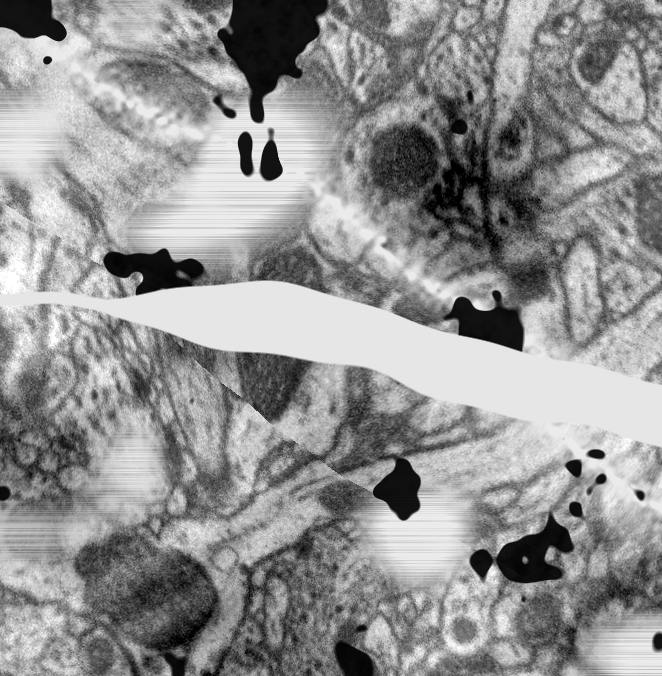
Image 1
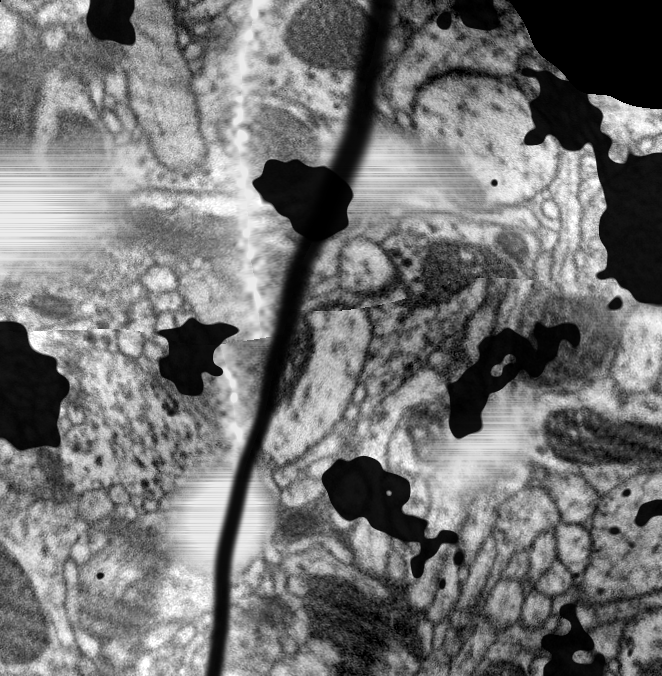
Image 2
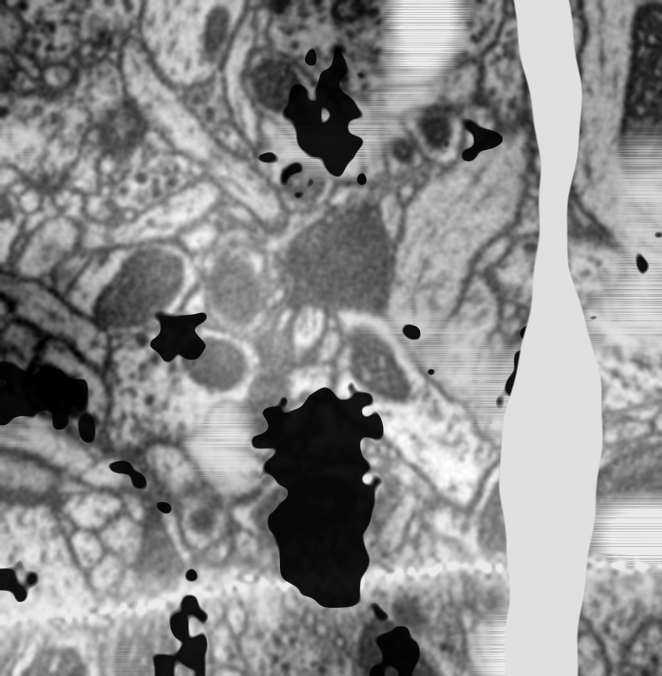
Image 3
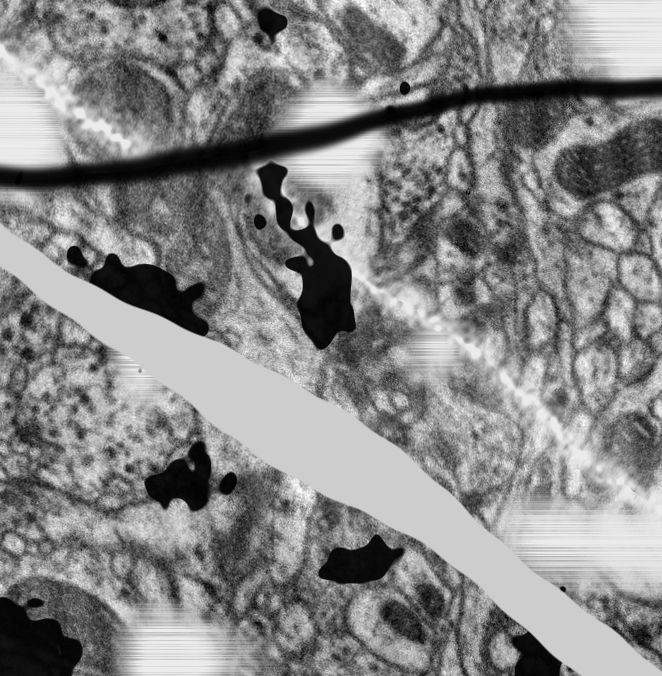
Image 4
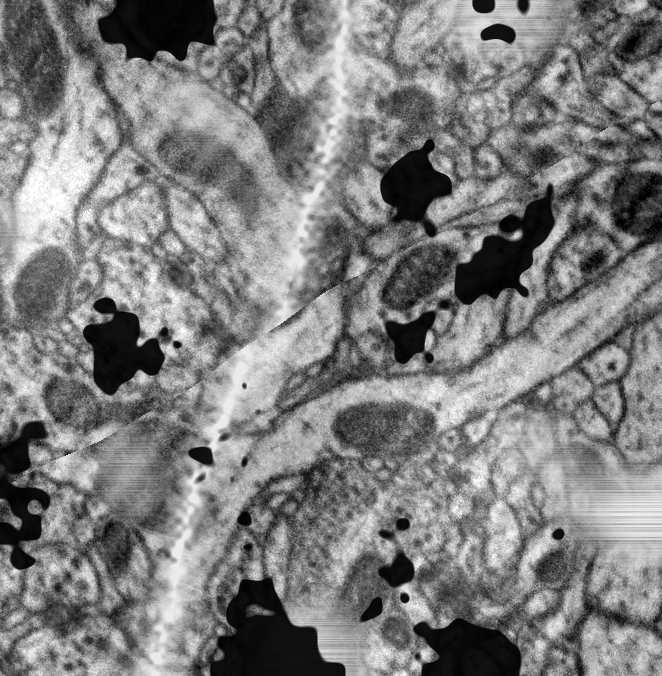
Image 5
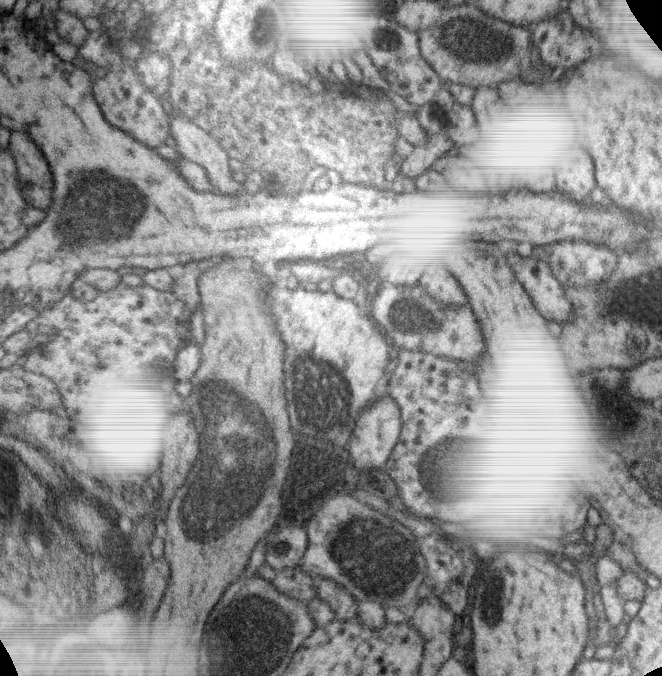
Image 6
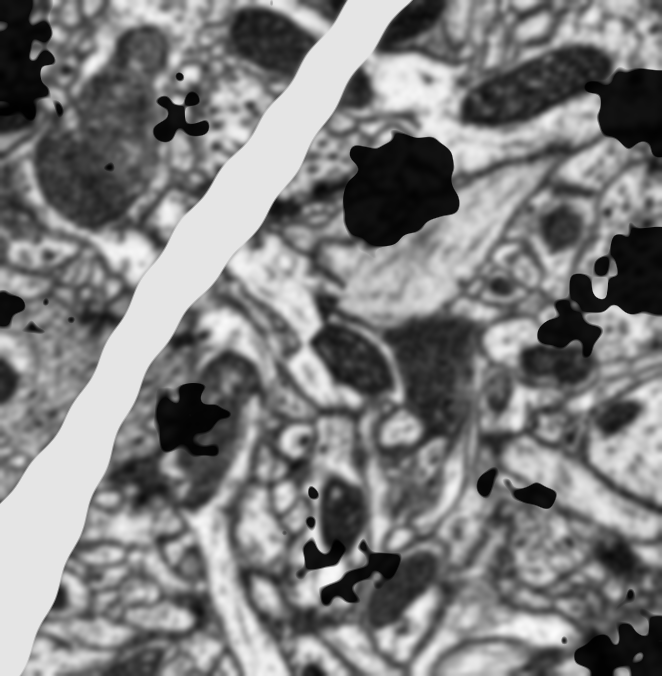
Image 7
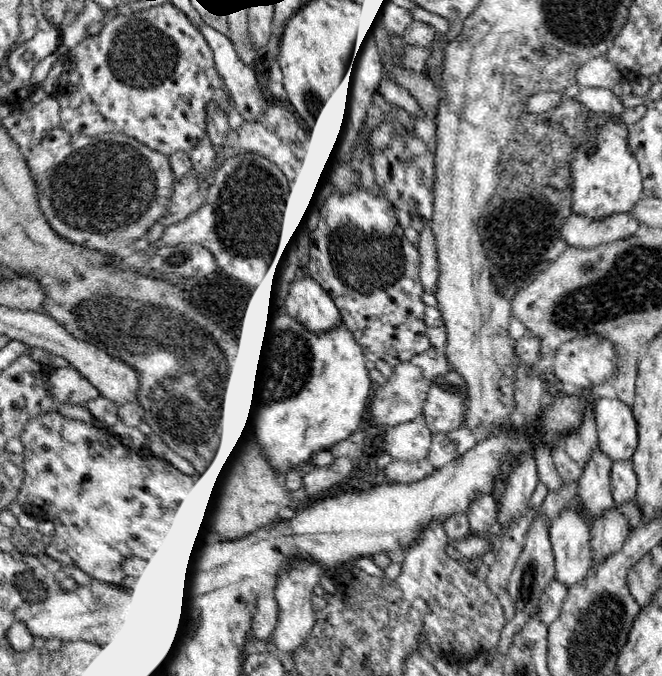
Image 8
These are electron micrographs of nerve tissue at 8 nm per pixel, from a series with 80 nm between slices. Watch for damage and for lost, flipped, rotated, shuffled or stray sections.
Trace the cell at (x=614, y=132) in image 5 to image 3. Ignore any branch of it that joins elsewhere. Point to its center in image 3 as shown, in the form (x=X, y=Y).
(x=56, y=239)

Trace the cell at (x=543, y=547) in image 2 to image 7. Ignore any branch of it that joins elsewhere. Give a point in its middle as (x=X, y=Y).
(x=171, y=675)

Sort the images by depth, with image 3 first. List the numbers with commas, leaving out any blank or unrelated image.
3, 7, 5, 1, 6, 8, 4, 2

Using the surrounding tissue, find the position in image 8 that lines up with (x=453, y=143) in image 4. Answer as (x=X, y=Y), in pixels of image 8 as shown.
(x=425, y=305)

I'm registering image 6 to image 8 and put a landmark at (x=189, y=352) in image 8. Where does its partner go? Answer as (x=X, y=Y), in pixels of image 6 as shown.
(x=253, y=459)

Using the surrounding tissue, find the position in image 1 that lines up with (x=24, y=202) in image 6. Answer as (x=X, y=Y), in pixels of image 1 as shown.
(x=83, y=635)

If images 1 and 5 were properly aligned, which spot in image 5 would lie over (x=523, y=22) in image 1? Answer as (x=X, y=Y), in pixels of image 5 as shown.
(x=560, y=8)

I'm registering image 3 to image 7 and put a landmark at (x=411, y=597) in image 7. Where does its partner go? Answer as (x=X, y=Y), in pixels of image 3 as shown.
(x=122, y=280)

